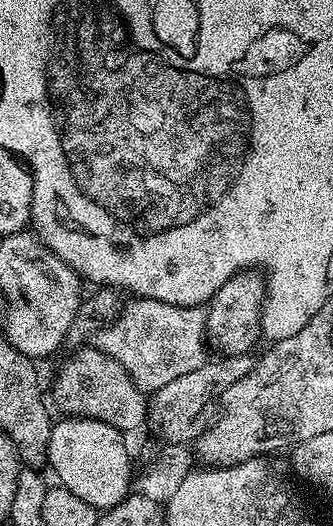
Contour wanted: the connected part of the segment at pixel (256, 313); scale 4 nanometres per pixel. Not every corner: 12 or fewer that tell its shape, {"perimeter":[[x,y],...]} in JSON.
{"perimeter":[[241,270],[204,307],[221,356],[249,354],[261,332],[266,279]]}

